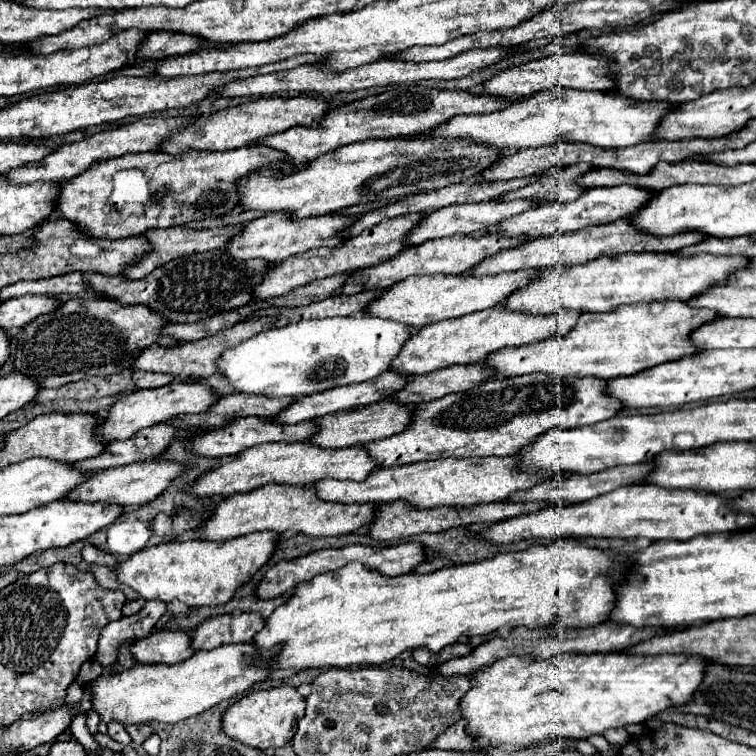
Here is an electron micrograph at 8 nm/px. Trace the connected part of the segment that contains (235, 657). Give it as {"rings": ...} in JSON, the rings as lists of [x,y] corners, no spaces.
{"rings":[[[251,643],[223,645],[211,651],[195,651],[191,659],[179,665],[133,665],[121,673],[105,671],[87,685],[91,691],[93,711],[103,723],[117,721],[121,725],[141,723],[177,723],[199,715],[213,705],[241,695],[269,673],[263,669],[243,669],[243,653],[251,653]]]}

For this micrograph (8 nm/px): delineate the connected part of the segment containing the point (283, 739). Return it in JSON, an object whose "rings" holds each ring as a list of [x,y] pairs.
{"rings":[[[275,687],[267,691],[255,691],[233,703],[221,719],[221,729],[231,739],[241,741],[243,745],[255,747],[255,749],[275,749],[287,745],[295,735],[295,725],[299,719],[299,713],[305,713],[305,699],[293,689],[293,687]]]}

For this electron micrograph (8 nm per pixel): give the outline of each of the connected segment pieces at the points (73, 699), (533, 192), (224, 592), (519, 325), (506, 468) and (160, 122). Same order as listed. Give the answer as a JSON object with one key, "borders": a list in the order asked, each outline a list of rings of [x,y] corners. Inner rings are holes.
{"borders":[[[[73,682],[67,689],[65,704],[69,706],[78,705],[83,695],[83,687],[78,683]]],[[[571,165],[571,167],[551,167],[547,169],[543,175],[539,175],[539,179],[531,185],[525,185],[517,191],[505,193],[501,197],[495,197],[495,201],[511,201],[511,199],[529,199],[529,201],[537,201],[537,203],[557,203],[557,201],[575,201],[575,197],[579,197],[579,193],[583,193],[583,189],[579,189],[579,185],[575,185],[575,177],[579,177],[579,173],[585,173],[587,169],[591,169],[589,165]]],[[[253,533],[247,537],[235,537],[225,543],[213,541],[169,541],[161,545],[147,547],[137,551],[127,561],[117,565],[115,575],[117,583],[129,585],[143,599],[159,599],[171,603],[173,599],[183,601],[187,607],[203,607],[203,605],[223,605],[227,603],[235,589],[251,579],[259,567],[267,563],[277,543],[275,533]]],[[[497,305],[493,309],[469,313],[457,319],[437,321],[419,329],[405,341],[397,357],[391,361],[391,369],[401,375],[413,377],[413,375],[423,375],[423,373],[443,369],[447,365],[473,365],[483,361],[489,353],[503,347],[519,347],[519,345],[529,345],[529,343],[543,341],[555,335],[565,335],[577,323],[577,317],[579,313],[569,309],[559,311],[555,315],[527,315],[527,313],[507,311],[503,305]],[[447,359],[455,359],[455,361],[445,363]]],[[[475,457],[475,459],[439,459],[421,461],[415,465],[399,465],[395,469],[373,469],[363,481],[337,481],[323,479],[313,483],[313,489],[321,501],[331,503],[393,503],[405,501],[415,509],[435,509],[435,507],[471,507],[481,503],[503,501],[509,493],[519,489],[529,489],[549,475],[527,475],[515,467],[515,457]]],[[[143,117],[135,123],[129,125],[119,125],[115,129],[107,129],[101,133],[95,133],[87,139],[75,141],[75,143],[65,143],[61,147],[57,147],[53,153],[49,153],[47,157],[43,157],[41,161],[33,161],[21,167],[11,169],[5,179],[9,183],[35,183],[35,181],[63,181],[63,179],[71,179],[75,175],[79,175],[81,171],[85,171],[91,163],[101,161],[101,159],[109,159],[109,157],[121,157],[125,153],[143,153],[143,151],[155,151],[155,147],[175,129],[179,129],[181,125],[191,123],[193,119],[161,119],[161,117]]]]}

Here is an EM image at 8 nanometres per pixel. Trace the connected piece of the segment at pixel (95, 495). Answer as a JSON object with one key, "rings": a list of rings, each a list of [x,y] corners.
{"rings":[[[145,461],[145,463],[129,463],[115,469],[105,469],[93,473],[87,481],[77,485],[73,491],[65,495],[65,501],[81,501],[81,503],[107,503],[121,507],[139,507],[161,495],[169,481],[175,479],[183,467],[179,463],[161,463],[161,461]]]}

